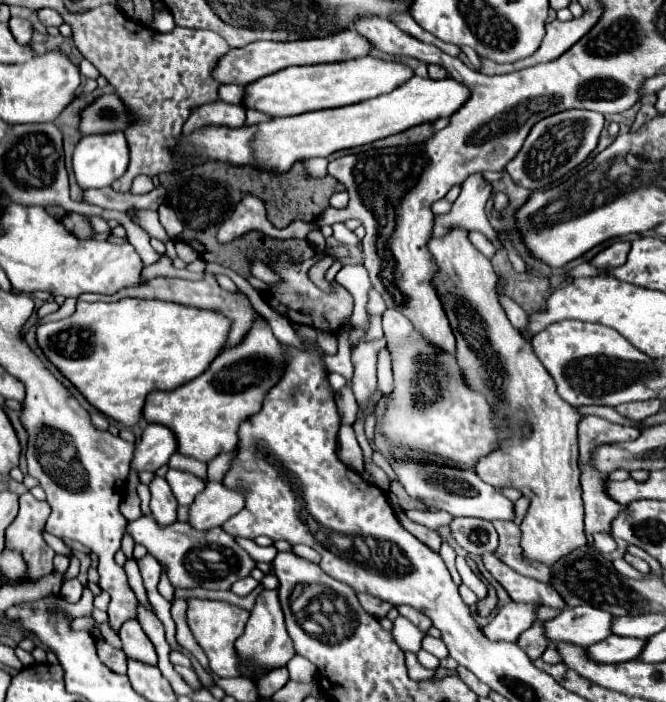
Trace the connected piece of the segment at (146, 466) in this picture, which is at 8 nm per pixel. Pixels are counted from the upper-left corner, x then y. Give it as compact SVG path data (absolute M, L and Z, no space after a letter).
M147 425L143 431L141 441L135 445L135 453L131 459L131 469L151 471L155 473L161 465L169 461L169 457L175 453L175 437L171 437L169 429L163 429L163 425Z

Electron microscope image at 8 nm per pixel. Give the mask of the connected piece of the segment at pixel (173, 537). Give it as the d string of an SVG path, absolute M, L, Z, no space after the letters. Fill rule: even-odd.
M139 517L139 519L135 519L135 521L129 521L127 523L127 527L125 527L125 533L127 535L131 535L133 537L133 541L135 543L139 543L139 545L145 545L147 549L149 549L149 553L165 567L165 571L167 571L167 577L169 577L169 581L171 581L171 585L175 587L175 589L193 589L193 587L203 587L203 589L209 589L209 591L227 591L227 589L231 589L231 585L235 583L235 581L239 581L239 579L243 579L243 577L247 577L249 575L249 571L255 567L255 561L233 541L233 537L231 535L227 535L227 533L223 533L223 529L221 527L215 527L215 529L209 529L209 531L203 531L203 533L199 533L199 531L195 531L195 529L191 529L191 527L187 527L185 523L181 523L181 521L175 521L175 523L171 523L171 525L159 525L155 519L151 519L151 517ZM207 545L209 545L209 551L215 547L215 551L223 551L223 555L225 555L225 551L229 551L231 549L231 559L229 559L229 553L221 559L221 561L217 561L215 565L209 561L207 563L207 555L205 555L205 551L207 551Z

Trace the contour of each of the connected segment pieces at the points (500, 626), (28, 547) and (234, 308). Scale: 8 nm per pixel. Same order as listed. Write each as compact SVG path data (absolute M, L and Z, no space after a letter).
M511 601L503 609L499 609L497 615L491 619L491 623L481 627L481 631L489 641L515 643L517 637L533 625L535 621L533 611L535 611L535 605L517 605L515 601Z
M29 491L19 497L19 511L5 531L5 545L23 553L29 571L27 579L37 579L53 573L55 551L47 547L41 529L51 513L47 501L37 501Z
M205 273L201 279L197 281L189 281L189 279L173 279L173 277L157 277L151 279L147 285L139 285L139 287L131 287L131 289L121 289L115 295L99 295L99 293L83 293L79 295L81 301L121 301L125 297L137 297L137 299L159 299L159 301L169 301L169 303L179 303L179 305L187 305L187 307L197 307L197 309L211 309L217 313L223 313L229 321L231 321L231 329L227 335L227 341L221 349L221 353L229 347L237 347L239 343L243 343L243 339L247 337L247 333L253 329L255 321L261 317L253 305L249 303L247 295L239 293L239 291L227 291L223 289L215 275Z

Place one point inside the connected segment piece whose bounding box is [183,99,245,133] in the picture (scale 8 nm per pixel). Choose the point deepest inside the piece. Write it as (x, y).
(218, 112)

